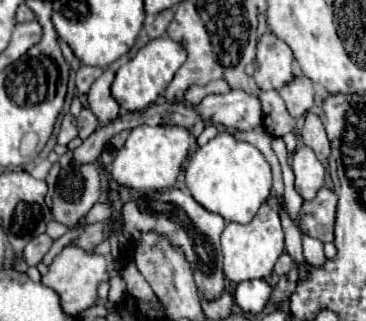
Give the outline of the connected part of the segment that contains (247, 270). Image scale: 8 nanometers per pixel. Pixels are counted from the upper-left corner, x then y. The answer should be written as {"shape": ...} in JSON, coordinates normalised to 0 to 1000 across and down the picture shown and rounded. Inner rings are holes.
{"shape":[[[732,632],[710,645],[699,676],[672,695],[623,695],[607,720],[607,794],[612,794],[612,857],[639,875],[683,875],[683,869],[738,869],[749,850],[749,819],[776,788],[776,713],[765,695],[765,670]]]}

